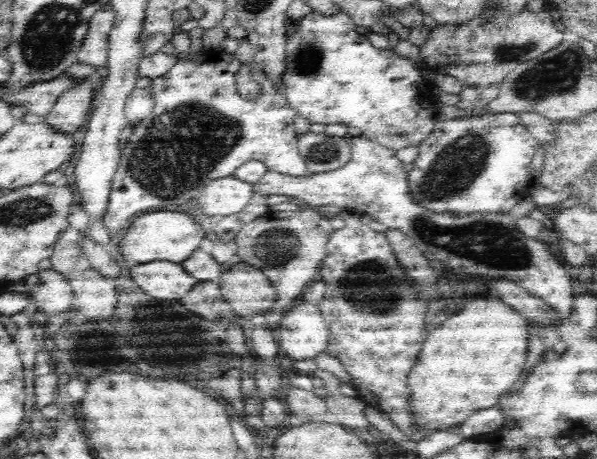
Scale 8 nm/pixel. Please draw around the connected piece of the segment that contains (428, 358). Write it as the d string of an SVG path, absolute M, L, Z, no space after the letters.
M483 297L467 301L459 307L455 315L445 319L437 329L433 329L421 349L417 365L409 373L409 391L415 423L421 429L447 431L461 421L465 421L473 411L493 407L499 397L509 391L519 379L529 345L529 323L509 305L495 297Z

